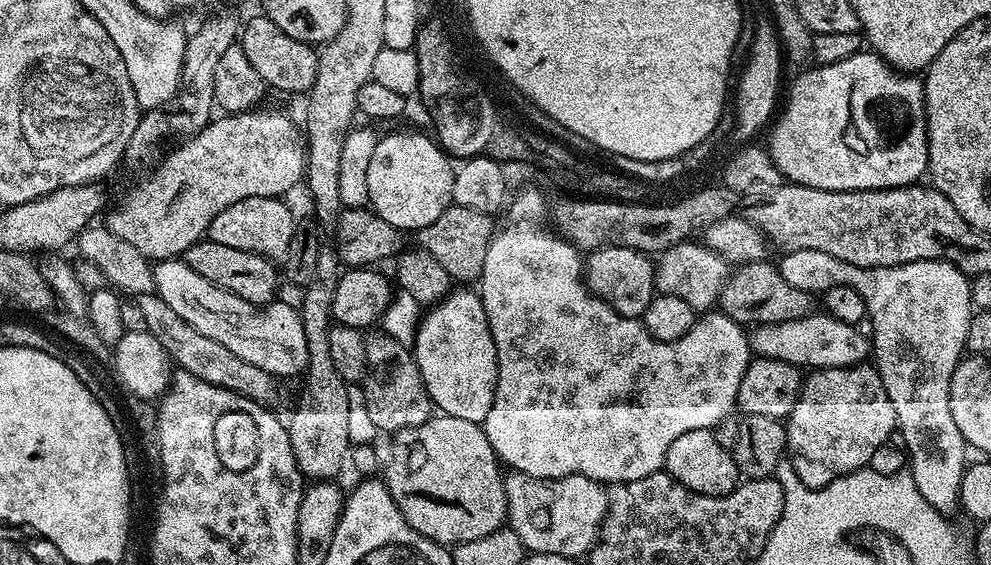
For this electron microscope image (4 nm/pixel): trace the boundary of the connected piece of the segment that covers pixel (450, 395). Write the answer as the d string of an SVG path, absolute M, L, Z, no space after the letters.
M468 286L457 288L423 313L415 331L414 355L418 370L422 374L422 382L433 405L445 416L466 418L466 422L483 425L486 414L490 414L490 406L496 393L496 347L479 295L473 289L471 292L468 289L471 287Z

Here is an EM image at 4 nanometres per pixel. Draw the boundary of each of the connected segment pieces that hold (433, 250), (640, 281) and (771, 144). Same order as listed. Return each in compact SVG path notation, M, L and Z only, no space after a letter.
M451 203L445 212L438 214L434 223L415 233L415 243L432 254L453 281L476 282L480 279L480 271L486 262L486 250L494 235L492 220L491 215Z
M626 246L593 248L582 264L582 275L588 288L602 298L615 312L631 320L643 317L656 292L656 270L649 253L630 250Z
M861 50L850 54L850 58L842 58L842 62L812 66L801 71L797 76L800 77L789 88L787 85L782 107L771 125L771 128L773 127L772 133L769 134L768 141L766 141L766 147L772 156L774 166L778 166L785 181L810 186L818 190L830 190L831 192L869 192L883 188L905 188L908 184L917 183L921 179L920 175L923 177L927 173L928 131L926 130L926 114L924 113L924 81L919 75L898 72L891 68L876 52Z

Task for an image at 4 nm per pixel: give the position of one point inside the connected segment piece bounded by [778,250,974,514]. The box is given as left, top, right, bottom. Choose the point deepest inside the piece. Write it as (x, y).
(920, 311)

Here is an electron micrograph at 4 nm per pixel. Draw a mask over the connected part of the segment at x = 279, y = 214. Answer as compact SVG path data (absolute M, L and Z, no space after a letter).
M275 196L242 198L242 202L226 206L226 210L222 210L222 214L218 214L214 222L210 222L207 239L222 242L222 246L234 246L234 250L253 252L273 262L283 262L286 250L290 250L290 238L294 238L298 223L297 217L292 217L291 210L284 203L283 199Z

